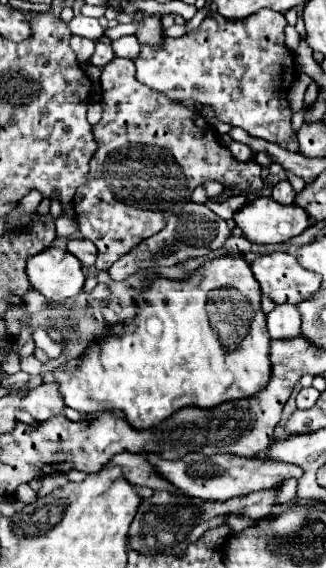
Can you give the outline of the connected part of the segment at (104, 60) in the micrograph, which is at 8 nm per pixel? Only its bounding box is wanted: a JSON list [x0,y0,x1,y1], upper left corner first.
[90,42,116,68]

